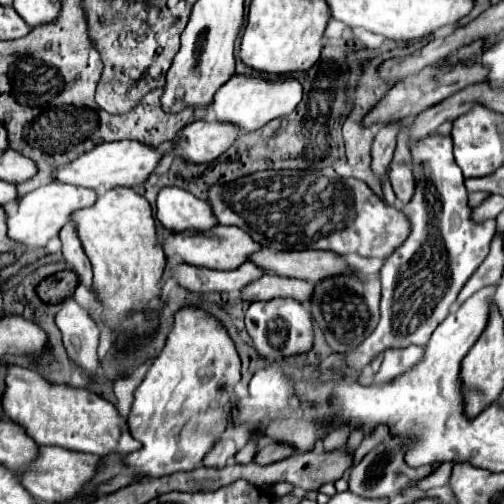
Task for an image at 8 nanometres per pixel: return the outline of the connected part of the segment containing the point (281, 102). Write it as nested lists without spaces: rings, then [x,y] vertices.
[[[233,75],[217,93],[213,99],[213,111],[219,123],[229,123],[241,131],[257,131],[263,125],[267,125],[271,119],[289,115],[301,101],[301,83],[297,79],[273,79],[263,81],[259,77],[245,77],[245,75]]]

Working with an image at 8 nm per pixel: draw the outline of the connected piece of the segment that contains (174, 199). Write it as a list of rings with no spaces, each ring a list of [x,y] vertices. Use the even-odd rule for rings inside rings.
[[[163,187],[157,195],[157,219],[173,233],[185,229],[209,229],[217,225],[207,201],[197,199],[185,189]]]

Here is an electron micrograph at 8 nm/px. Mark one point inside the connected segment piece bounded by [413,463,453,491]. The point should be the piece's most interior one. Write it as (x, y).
(441, 474)

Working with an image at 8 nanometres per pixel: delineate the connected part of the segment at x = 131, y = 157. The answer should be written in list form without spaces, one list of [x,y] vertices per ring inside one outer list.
[[[115,141],[115,143],[101,143],[89,153],[83,153],[75,161],[55,167],[51,177],[57,183],[69,183],[87,189],[111,189],[111,187],[135,187],[143,183],[155,165],[159,163],[161,153],[155,147],[143,145],[139,141]]]

